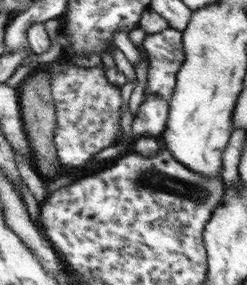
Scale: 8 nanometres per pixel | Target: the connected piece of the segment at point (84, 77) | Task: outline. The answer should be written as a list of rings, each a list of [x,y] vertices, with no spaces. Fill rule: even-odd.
[[[71,63],[67,66],[51,67],[50,73],[54,75],[53,98],[57,107],[57,126],[54,130],[54,143],[58,148],[58,158],[61,163],[76,167],[85,167],[105,147],[111,147],[119,127],[119,113],[121,113],[121,89],[111,84],[104,72],[108,65],[103,68],[77,67]]]

